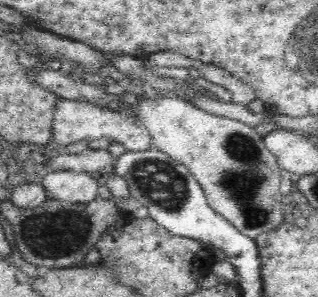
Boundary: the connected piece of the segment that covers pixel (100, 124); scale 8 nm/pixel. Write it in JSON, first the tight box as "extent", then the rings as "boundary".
{"extent":[53,98,155,151],"boundary":[[[61,98],[56,105],[53,118],[53,146],[60,148],[78,143],[83,139],[99,140],[108,138],[110,142],[122,144],[127,151],[155,151],[148,129],[141,120],[123,110],[105,110],[89,103]]]}

